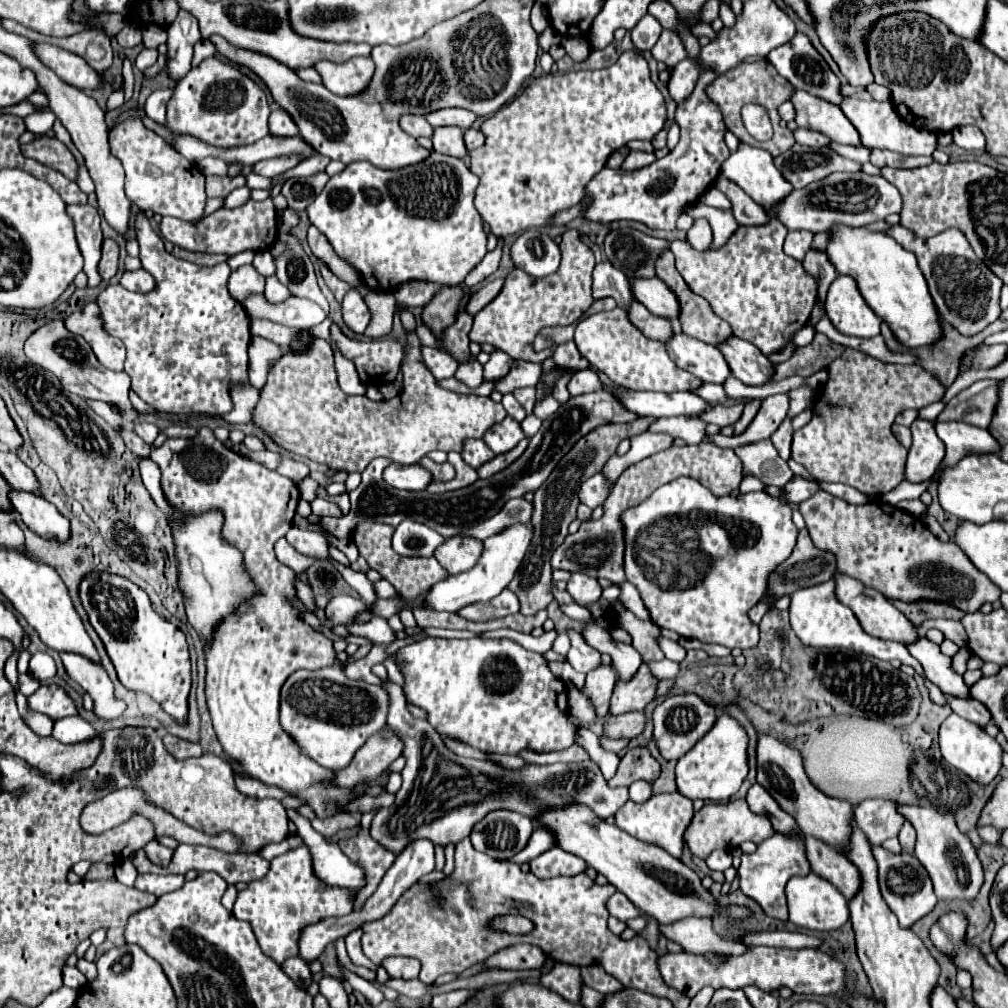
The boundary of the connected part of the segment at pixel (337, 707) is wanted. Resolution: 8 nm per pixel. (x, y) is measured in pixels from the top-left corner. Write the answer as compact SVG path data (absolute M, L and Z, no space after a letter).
M340 667L320 671L296 671L282 685L280 723L284 731L298 739L302 751L314 757L322 767L340 771L350 765L356 751L370 735L386 725L390 697L384 687L352 681Z

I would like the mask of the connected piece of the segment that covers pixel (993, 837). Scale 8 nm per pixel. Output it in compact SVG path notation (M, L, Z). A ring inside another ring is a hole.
M982 827L982 829L978 829L978 833L986 843L990 843L994 847L1000 847L1000 833L994 827Z

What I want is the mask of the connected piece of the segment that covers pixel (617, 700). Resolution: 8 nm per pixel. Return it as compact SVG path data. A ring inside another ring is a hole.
M642 663L638 675L634 675L630 683L616 683L610 701L610 713L620 715L628 711L642 711L648 703L656 699L658 683L660 681L652 675L648 663Z

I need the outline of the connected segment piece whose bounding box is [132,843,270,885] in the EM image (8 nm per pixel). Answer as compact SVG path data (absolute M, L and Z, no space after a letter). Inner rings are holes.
M180 843L180 845L174 849L174 857L172 857L172 863L170 863L168 867L158 867L158 865L154 865L154 863L146 857L144 849L140 849L140 851L136 851L136 853L132 855L132 863L136 865L138 873L150 871L150 873L180 873L180 875L184 875L184 873L190 871L190 869L194 869L194 871L198 871L198 873L202 873L202 871L216 871L218 875L222 875L222 877L228 881L228 885L236 885L238 881L250 883L250 881L262 879L262 877L268 873L268 869L270 869L270 861L266 861L266 859L260 857L258 853L238 855L238 853L224 853L224 851L218 851L218 849L212 849L212 847L184 845L184 843Z

